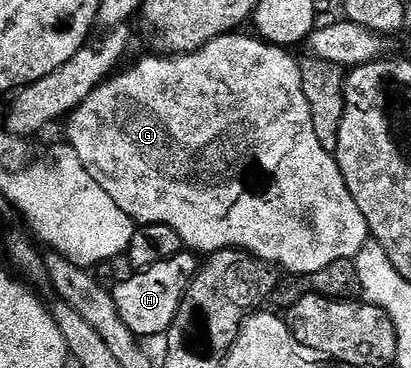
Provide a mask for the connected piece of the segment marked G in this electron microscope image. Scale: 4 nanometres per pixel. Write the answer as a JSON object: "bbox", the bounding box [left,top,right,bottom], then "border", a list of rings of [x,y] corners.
{"bbox":[65,33,370,277],"border":[[[230,33],[215,37],[210,43],[203,45],[198,51],[193,51],[189,55],[169,55],[168,57],[157,57],[161,59],[141,59],[130,71],[122,70],[120,73],[106,79],[105,82],[99,84],[91,93],[91,97],[87,97],[87,101],[80,103],[67,116],[69,128],[66,129],[65,135],[69,138],[66,139],[68,146],[73,147],[75,153],[79,153],[79,161],[83,161],[83,169],[87,169],[87,173],[91,173],[91,177],[95,177],[95,181],[99,181],[99,185],[103,185],[103,189],[109,194],[111,201],[115,201],[115,205],[119,205],[119,209],[123,209],[123,213],[130,215],[134,224],[158,223],[159,225],[171,225],[171,229],[175,229],[175,233],[179,233],[179,237],[185,242],[186,248],[194,253],[202,253],[201,251],[212,253],[215,251],[228,251],[230,249],[234,251],[249,251],[263,261],[274,263],[282,272],[288,273],[293,277],[319,273],[319,269],[327,269],[327,265],[332,265],[334,261],[343,261],[344,259],[356,260],[358,253],[365,248],[366,243],[370,242],[369,226],[363,217],[363,213],[359,213],[359,205],[355,205],[355,197],[351,197],[351,193],[343,181],[343,173],[339,169],[334,152],[323,149],[323,145],[319,145],[319,137],[315,137],[315,121],[311,113],[311,105],[303,93],[300,62],[296,58],[293,60],[289,56],[292,54],[284,47],[274,47],[272,43],[266,43],[264,39],[254,37],[252,34],[250,34],[251,36],[241,34]]]}

